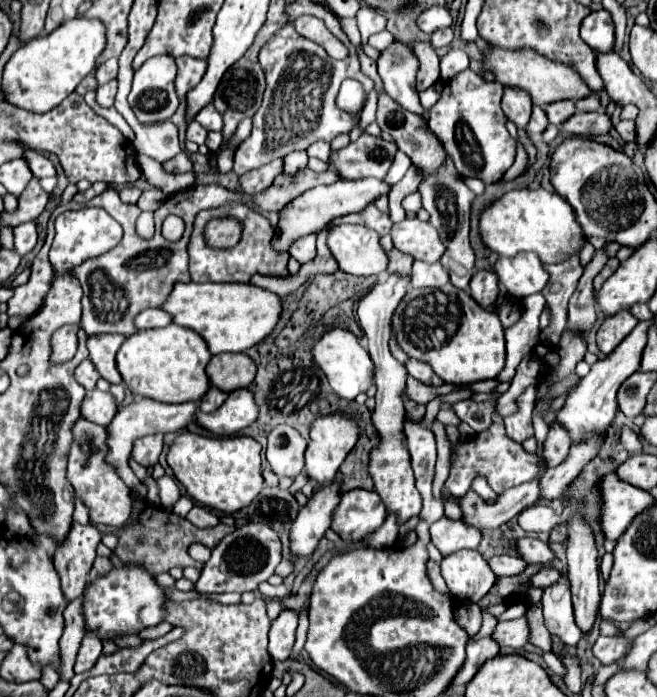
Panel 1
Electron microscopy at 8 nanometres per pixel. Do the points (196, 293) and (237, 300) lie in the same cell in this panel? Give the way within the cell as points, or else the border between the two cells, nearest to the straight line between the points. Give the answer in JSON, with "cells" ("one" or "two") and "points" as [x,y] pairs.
{"cells":"one","points":[[208,304]]}

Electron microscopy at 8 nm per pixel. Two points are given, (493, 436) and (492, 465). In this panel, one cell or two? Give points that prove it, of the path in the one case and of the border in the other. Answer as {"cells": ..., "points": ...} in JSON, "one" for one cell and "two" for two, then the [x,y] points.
{"cells":"one","points":[[492,451]]}

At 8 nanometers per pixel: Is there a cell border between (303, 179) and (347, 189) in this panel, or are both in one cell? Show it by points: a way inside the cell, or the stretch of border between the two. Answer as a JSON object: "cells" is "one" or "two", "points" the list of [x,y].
{"cells":"two","points":[[279,213],[280,210],[285,209],[300,194],[321,185],[334,184],[339,179]]}

